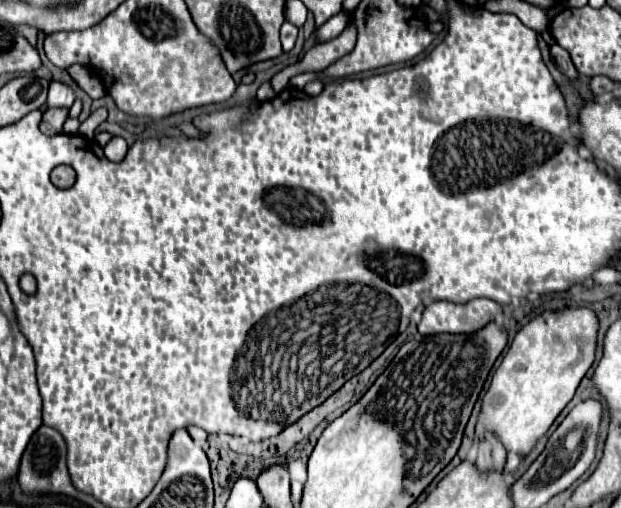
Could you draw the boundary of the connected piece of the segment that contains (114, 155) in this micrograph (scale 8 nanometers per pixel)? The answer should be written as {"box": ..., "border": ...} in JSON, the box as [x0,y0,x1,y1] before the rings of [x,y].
{"box":[104,138,128,160],"border":[[[112,138],[106,146],[104,146],[104,154],[110,158],[110,160],[122,160],[126,156],[126,150],[128,150],[128,144],[124,138]]]}

